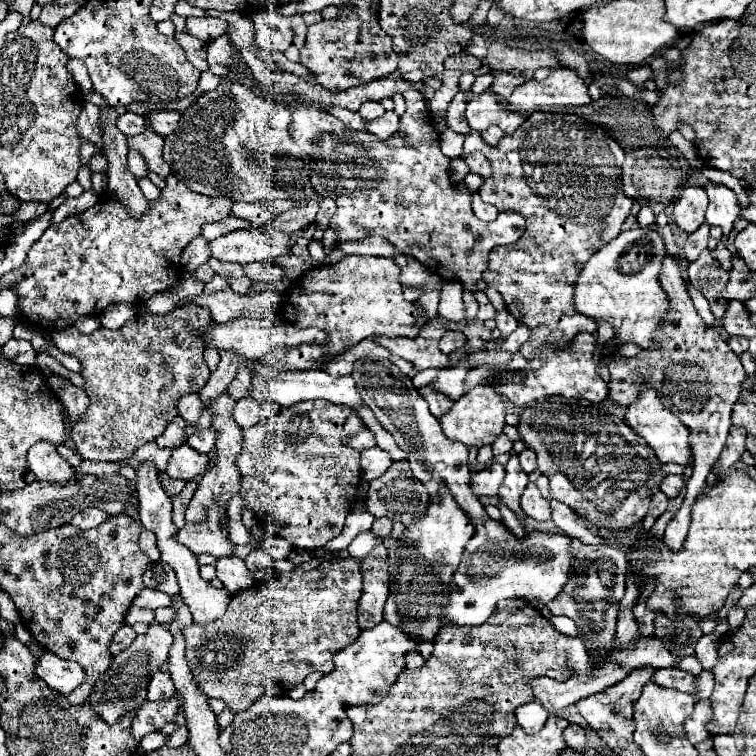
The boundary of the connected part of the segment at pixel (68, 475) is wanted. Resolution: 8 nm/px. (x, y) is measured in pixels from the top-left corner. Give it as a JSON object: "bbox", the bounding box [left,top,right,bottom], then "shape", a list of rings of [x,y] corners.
{"bbox":[27,441,75,483],"shape":[[[37,441],[27,453],[27,463],[39,481],[65,483],[75,475],[71,465],[63,461],[63,457],[59,457],[57,445],[49,441]]]}

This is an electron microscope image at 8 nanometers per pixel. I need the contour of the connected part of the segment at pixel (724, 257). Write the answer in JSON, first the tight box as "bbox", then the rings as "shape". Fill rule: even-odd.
{"bbox":[711,243,733,271],"shape":[[[719,243],[719,245],[715,247],[715,251],[711,251],[711,255],[721,263],[721,267],[723,267],[725,271],[731,269],[731,257],[733,257],[733,253],[731,253],[723,243]]]}

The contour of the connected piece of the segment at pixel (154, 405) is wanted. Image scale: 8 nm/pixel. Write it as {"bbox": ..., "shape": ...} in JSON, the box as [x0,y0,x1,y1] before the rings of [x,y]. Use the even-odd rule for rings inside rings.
{"bbox":[51,303,211,461],"shape":[[[191,303],[177,307],[167,315],[135,315],[121,329],[115,331],[101,327],[93,335],[83,335],[75,327],[67,327],[51,333],[51,341],[67,355],[77,357],[83,365],[81,375],[85,379],[85,391],[91,403],[87,411],[81,415],[81,421],[77,421],[77,425],[71,431],[75,449],[79,451],[79,455],[83,455],[83,459],[127,461],[141,445],[153,441],[157,435],[165,431],[167,423],[173,417],[177,417],[177,403],[181,395],[199,393],[211,375],[203,359],[205,343],[197,335],[197,331],[205,331],[209,323],[211,311],[207,307]]]}

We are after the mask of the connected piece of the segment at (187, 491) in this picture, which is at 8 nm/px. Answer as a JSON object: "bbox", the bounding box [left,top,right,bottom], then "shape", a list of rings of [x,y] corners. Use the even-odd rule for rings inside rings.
{"bbox":[173,481,197,527],"shape":[[[187,481],[185,489],[177,497],[173,497],[173,523],[177,527],[185,525],[185,509],[187,509],[187,505],[189,505],[195,489],[197,489],[197,483],[195,481]]]}

